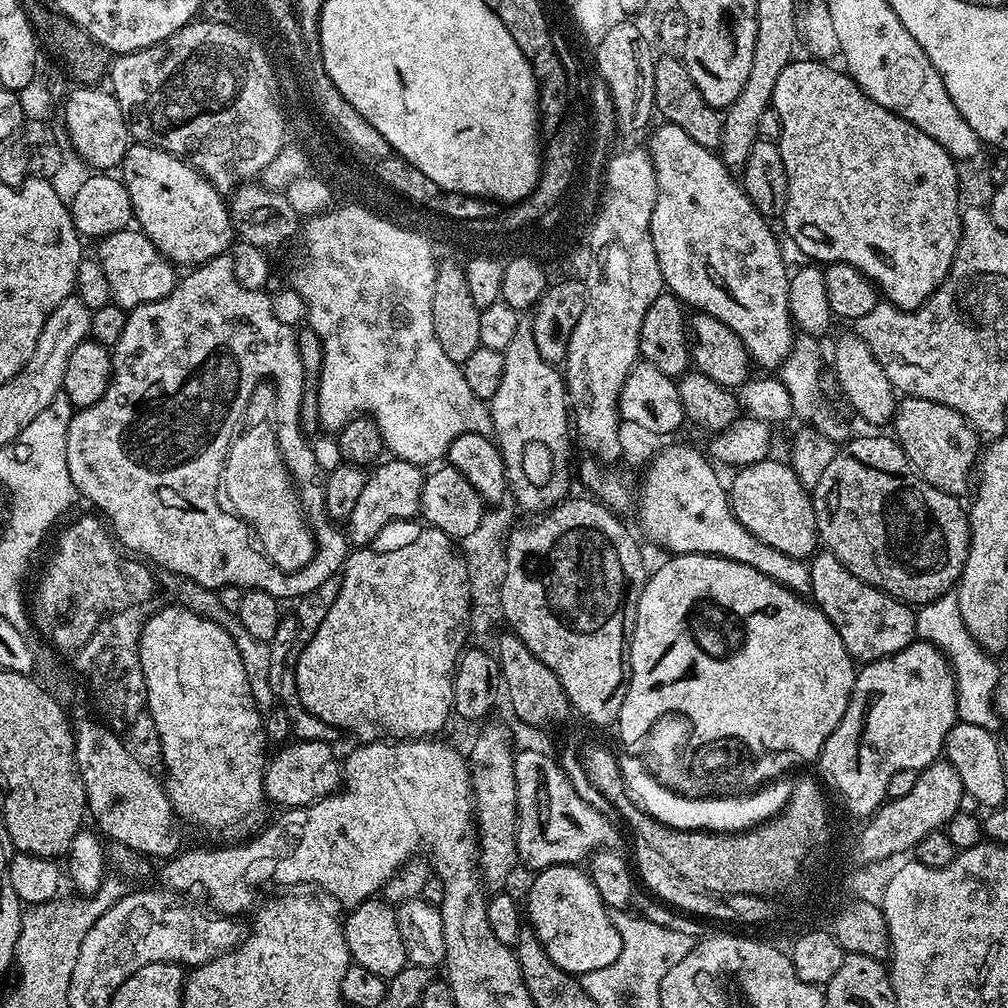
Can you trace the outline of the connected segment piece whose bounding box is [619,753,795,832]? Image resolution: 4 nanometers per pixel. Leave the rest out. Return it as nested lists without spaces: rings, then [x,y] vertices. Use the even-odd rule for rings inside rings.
[[[623,753],[619,769],[625,788],[644,811],[655,820],[676,829],[694,829],[708,832],[741,832],[764,823],[777,815],[788,804],[793,793],[795,781],[789,777],[777,777],[763,784],[756,791],[744,795],[725,795],[723,797],[691,797],[685,793],[670,791],[662,787],[637,756]]]

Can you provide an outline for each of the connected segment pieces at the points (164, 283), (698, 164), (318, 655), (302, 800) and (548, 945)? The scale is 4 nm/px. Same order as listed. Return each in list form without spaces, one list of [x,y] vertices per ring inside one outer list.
[[[129,226],[109,236],[101,236],[97,244],[100,245],[97,246],[94,256],[102,266],[102,274],[106,274],[106,282],[112,295],[111,303],[131,310],[146,302],[158,302],[158,298],[166,298],[166,294],[174,290],[178,279],[177,269],[139,227]]]
[[[667,122],[658,124],[651,129],[652,141],[647,141],[646,147],[652,156],[658,182],[658,198],[650,218],[650,234],[664,287],[685,305],[693,304],[693,309],[730,326],[730,330],[742,338],[757,369],[779,369],[793,350],[794,325],[788,309],[790,268],[784,265],[780,244],[768,225],[771,223],[752,205],[741,181],[728,173],[731,172],[729,165],[715,151],[698,146],[698,142],[694,142],[694,138],[690,138],[682,126]]]
[[[431,526],[425,532],[417,534],[413,540],[392,548],[389,552],[375,552],[375,547],[360,546],[349,551],[348,560],[339,575],[341,589],[329,607],[329,612],[322,618],[313,637],[302,650],[300,657],[294,660],[296,685],[295,694],[300,695],[304,708],[312,716],[317,716],[324,724],[332,728],[341,728],[341,733],[351,734],[357,741],[401,741],[417,738],[432,738],[444,728],[448,715],[453,715],[452,707],[452,676],[456,672],[456,663],[460,653],[465,651],[466,641],[470,636],[470,613],[472,611],[472,595],[468,585],[468,571],[464,565],[464,557],[453,540],[442,530]]]
[[[320,740],[288,742],[276,757],[267,761],[264,769],[264,795],[285,809],[306,807],[337,791],[342,784],[342,768],[333,745]]]
[[[555,864],[549,868],[541,868],[535,873],[536,876],[532,880],[532,885],[528,888],[528,908],[526,904],[526,916],[530,921],[530,927],[536,933],[536,937],[542,942],[542,946],[546,950],[546,954],[550,954],[550,958],[554,962],[554,966],[558,966],[562,970],[571,972],[573,976],[579,978],[585,976],[590,970],[602,970],[602,966],[610,966],[610,962],[614,962],[614,958],[618,958],[618,954],[622,954],[622,938],[618,934],[618,930],[612,921],[612,912],[604,905],[602,898],[598,898],[598,890],[594,890],[594,882],[589,878],[587,871],[583,867],[573,866],[571,864]]]

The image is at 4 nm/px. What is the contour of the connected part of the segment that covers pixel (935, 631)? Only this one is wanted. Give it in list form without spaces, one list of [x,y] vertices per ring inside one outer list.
[[[954,590],[923,605],[917,611],[916,635],[943,651],[952,666],[953,676],[956,679],[957,719],[963,724],[979,726],[995,733],[1002,724],[993,705],[993,692],[1001,671],[993,661],[995,659],[978,646],[973,636],[966,630],[958,596]]]

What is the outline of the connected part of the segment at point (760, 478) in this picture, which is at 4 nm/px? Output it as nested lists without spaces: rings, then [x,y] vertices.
[[[769,458],[743,465],[737,472],[740,473],[733,478],[732,484],[730,483],[730,499],[732,512],[738,518],[738,522],[742,522],[742,526],[746,526],[746,530],[750,530],[750,534],[754,534],[754,538],[766,542],[766,546],[770,546],[782,554],[790,554],[790,558],[807,561],[815,556],[820,544],[820,535],[816,529],[812,498],[809,489],[805,488],[799,480],[791,463],[784,461],[783,464],[780,460]]]

